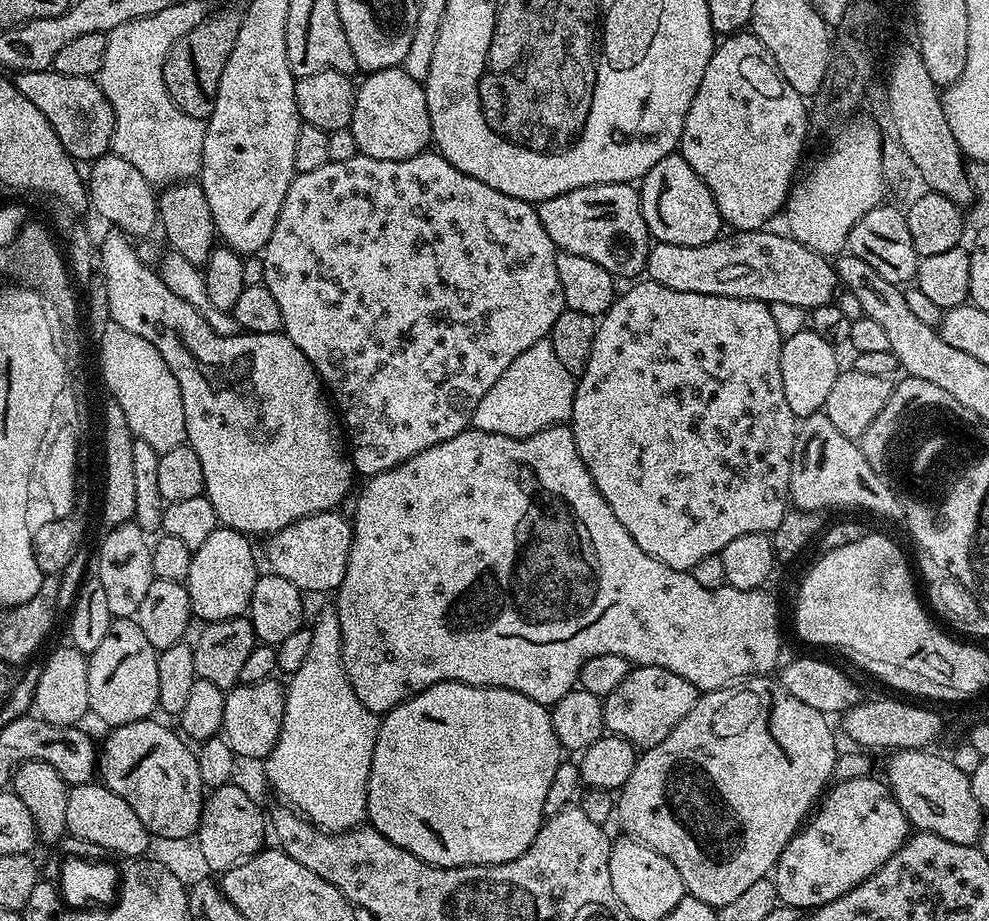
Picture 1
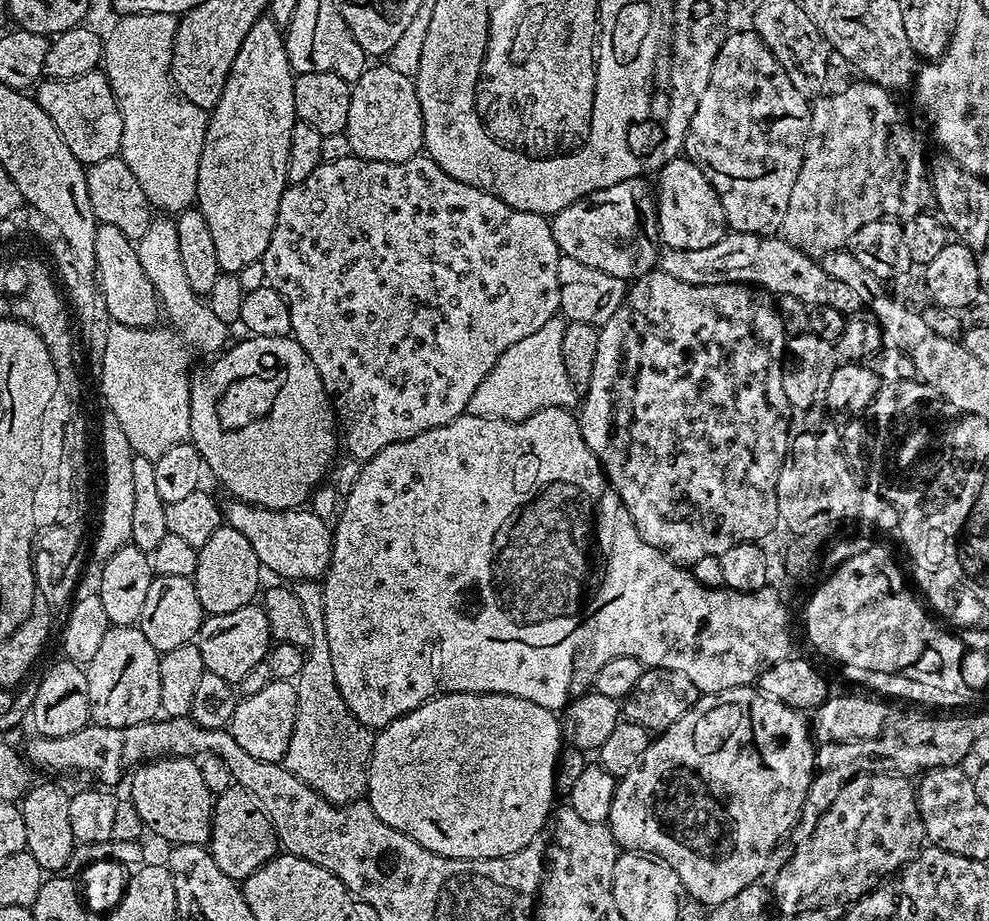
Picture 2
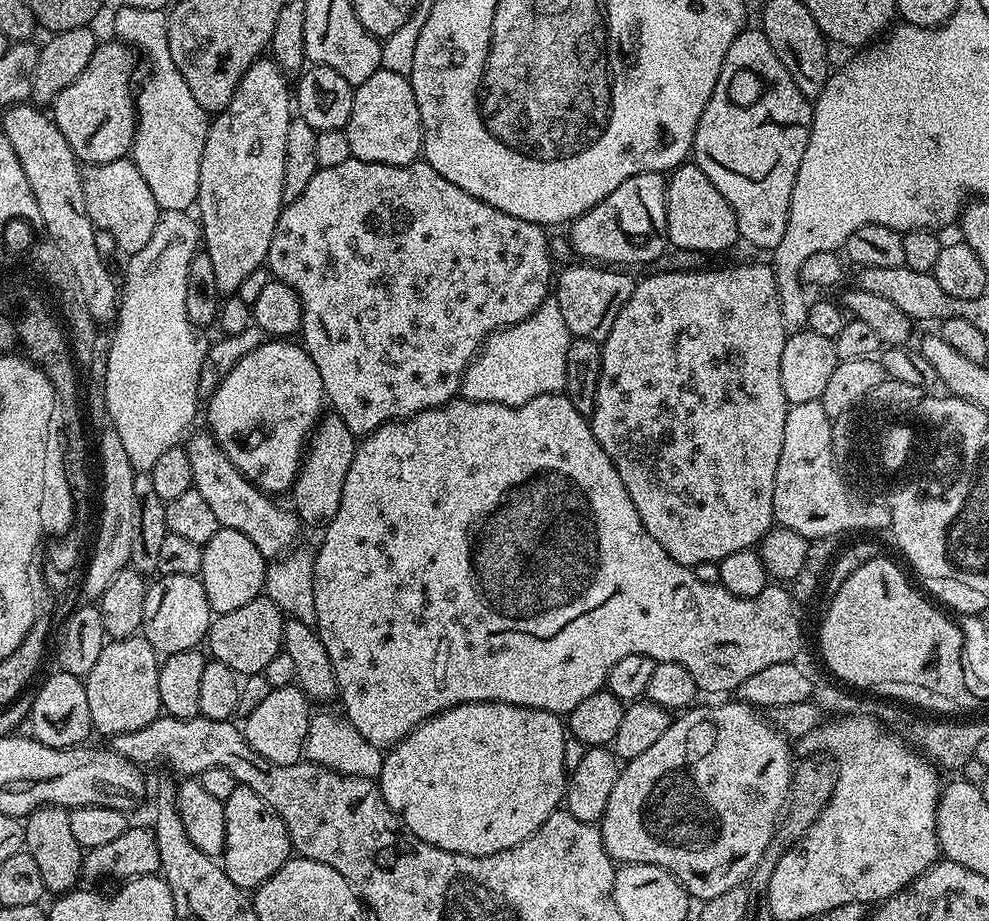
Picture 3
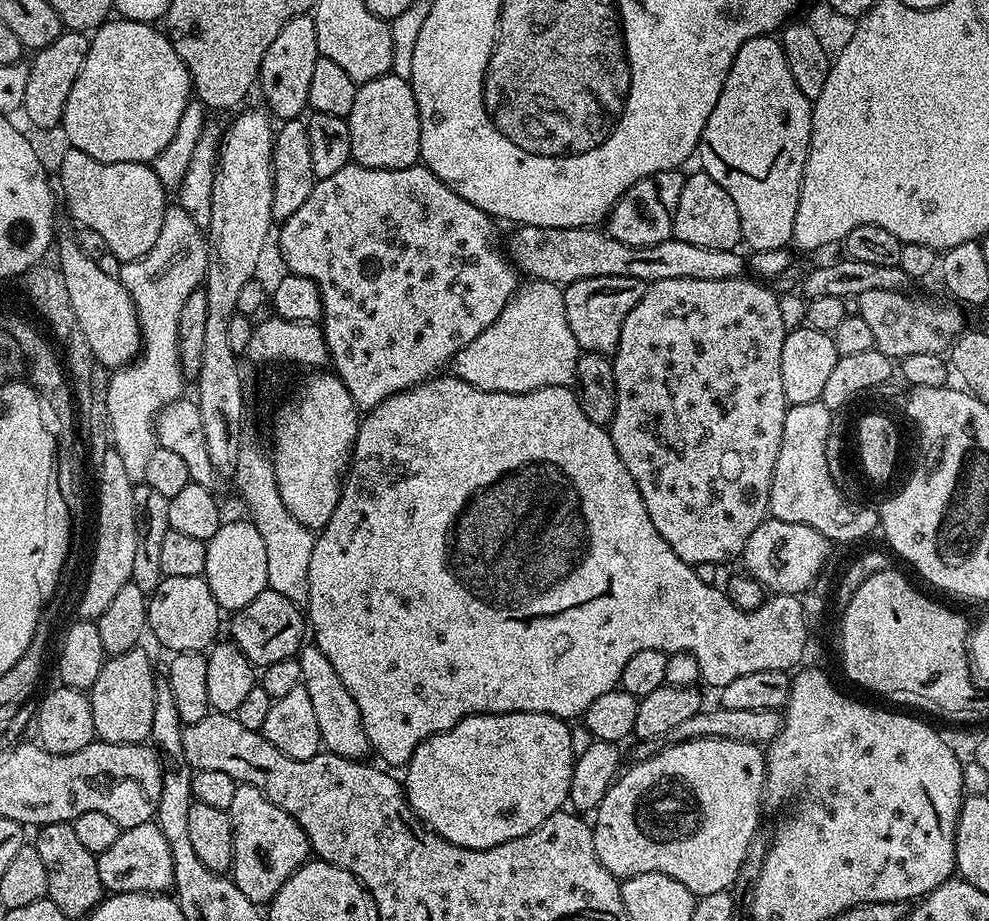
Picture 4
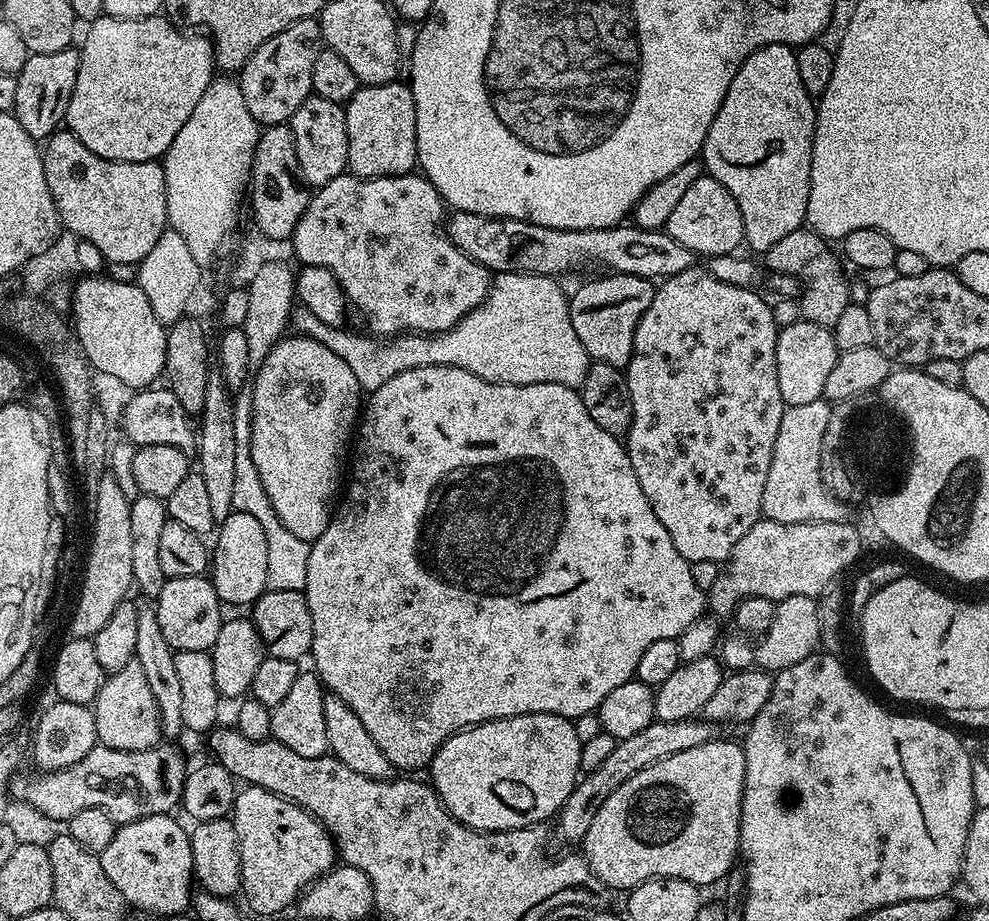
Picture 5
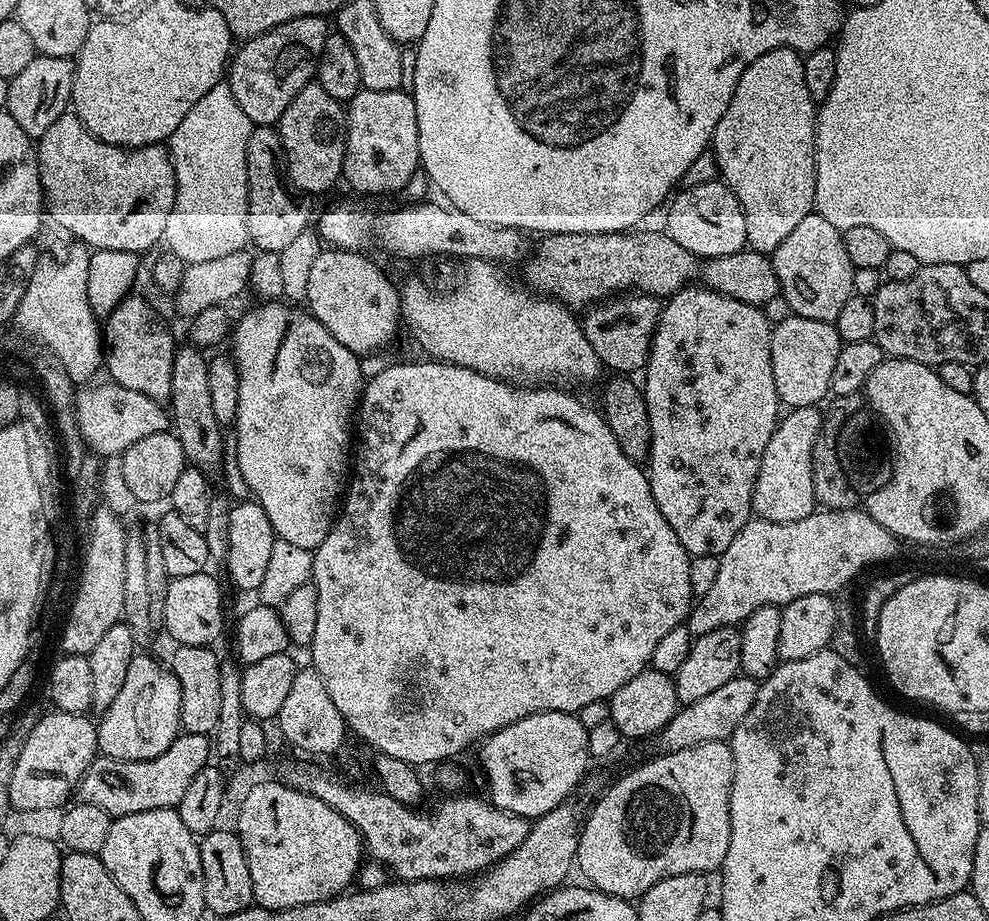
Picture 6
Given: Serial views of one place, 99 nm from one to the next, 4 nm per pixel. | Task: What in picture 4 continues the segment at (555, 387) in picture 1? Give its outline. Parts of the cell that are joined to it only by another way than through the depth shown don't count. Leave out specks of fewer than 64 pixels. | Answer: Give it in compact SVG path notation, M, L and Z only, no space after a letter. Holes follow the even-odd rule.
M532 280L521 287L509 301L507 306L498 314L498 318L474 342L470 342L456 355L454 375L460 380L470 382L478 390L487 392L505 392L506 394L522 394L533 392L539 388L571 385L576 379L576 363L582 349L570 334L570 322L566 322L566 306L561 285L551 284L545 280Z

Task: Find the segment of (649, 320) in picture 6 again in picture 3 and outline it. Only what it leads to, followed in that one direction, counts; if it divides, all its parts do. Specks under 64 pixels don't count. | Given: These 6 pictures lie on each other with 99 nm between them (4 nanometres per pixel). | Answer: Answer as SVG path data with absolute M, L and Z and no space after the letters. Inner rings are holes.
M588 262L569 263L564 273L554 280L554 298L558 302L558 310L562 310L562 318L569 332L577 340L594 340L603 342L610 334L610 326L614 326L614 318L626 306L630 294L636 289L637 281L627 276L627 271L617 270L612 266L593 266Z

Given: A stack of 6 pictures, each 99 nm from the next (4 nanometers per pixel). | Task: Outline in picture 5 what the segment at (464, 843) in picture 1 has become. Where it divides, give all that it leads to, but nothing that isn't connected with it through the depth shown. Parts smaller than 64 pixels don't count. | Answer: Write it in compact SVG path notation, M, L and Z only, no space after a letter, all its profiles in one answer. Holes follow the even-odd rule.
M535 712L475 724L442 742L430 765L430 783L445 810L479 832L544 824L559 813L582 775L580 745L573 721L558 714Z

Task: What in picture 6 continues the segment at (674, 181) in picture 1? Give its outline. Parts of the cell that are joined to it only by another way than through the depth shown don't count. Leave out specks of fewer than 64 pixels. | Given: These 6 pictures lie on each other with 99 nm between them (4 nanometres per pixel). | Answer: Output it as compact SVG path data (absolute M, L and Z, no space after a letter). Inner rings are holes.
M719 179L706 182L702 186L677 191L671 197L667 208L666 235L674 242L678 242L682 250L690 250L690 254L701 258L718 258L745 251L748 239L744 211L738 198L728 189L727 184Z

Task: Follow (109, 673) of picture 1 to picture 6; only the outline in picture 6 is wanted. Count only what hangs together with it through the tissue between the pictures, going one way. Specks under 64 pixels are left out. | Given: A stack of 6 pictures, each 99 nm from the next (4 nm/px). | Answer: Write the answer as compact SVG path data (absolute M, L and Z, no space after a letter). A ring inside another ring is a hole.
M137 654L126 670L126 682L114 702L96 724L96 746L99 755L115 760L149 760L158 758L181 735L180 707L182 694L178 678L171 667L159 664L152 656Z

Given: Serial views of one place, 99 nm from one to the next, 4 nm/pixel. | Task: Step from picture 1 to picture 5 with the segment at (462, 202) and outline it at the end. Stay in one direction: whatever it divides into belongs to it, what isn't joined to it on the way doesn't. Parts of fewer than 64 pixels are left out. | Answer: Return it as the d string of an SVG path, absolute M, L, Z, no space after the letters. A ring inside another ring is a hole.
M345 174L326 182L321 188L311 193L306 210L302 218L298 218L298 226L291 238L292 254L301 265L326 266L330 274L340 284L344 292L344 299L349 305L356 307L358 315L364 319L364 324L369 328L371 335L376 338L391 338L401 334L435 334L450 330L465 316L474 311L488 296L492 287L492 276L487 268L483 268L474 258L470 258L448 236L446 231L446 205L438 190L425 178L423 174L409 174L406 176L353 176Z

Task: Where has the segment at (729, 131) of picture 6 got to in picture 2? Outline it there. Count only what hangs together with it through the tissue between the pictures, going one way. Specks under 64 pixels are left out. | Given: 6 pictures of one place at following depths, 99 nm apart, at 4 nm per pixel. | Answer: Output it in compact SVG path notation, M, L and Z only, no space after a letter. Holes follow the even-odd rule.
M751 30L729 31L718 50L718 58L714 58L710 82L706 82L702 98L698 98L698 110L690 118L682 152L714 186L731 231L762 236L779 233L782 218L786 218L786 206L790 206L790 190L794 190L798 170L802 170L811 121L809 97L794 90L794 82L786 78L786 70L782 70L778 58L770 54L762 38Z

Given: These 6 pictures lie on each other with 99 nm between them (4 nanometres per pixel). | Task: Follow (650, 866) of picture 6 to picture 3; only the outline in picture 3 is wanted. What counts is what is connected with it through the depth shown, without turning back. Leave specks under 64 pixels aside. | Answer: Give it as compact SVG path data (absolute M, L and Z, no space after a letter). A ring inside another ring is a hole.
M735 703L708 704L705 708L693 706L681 711L673 719L666 734L662 734L662 738L658 738L658 742L654 742L654 746L650 746L650 750L642 750L642 754L638 754L638 758L627 761L621 767L618 782L614 782L614 791L610 793L610 802L606 802L604 817L598 821L602 842L613 861L620 864L662 866L671 876L675 876L680 881L681 886L688 891L689 897L696 899L697 896L697 901L700 902L718 898L718 894L726 894L726 890L734 890L747 881L754 866L758 866L758 858L762 858L762 854L766 854L766 846L770 846L770 838L774 838L774 830L788 803L788 789L792 786L794 755L792 756L791 750L788 749L789 741L778 729L773 728L751 704Z

